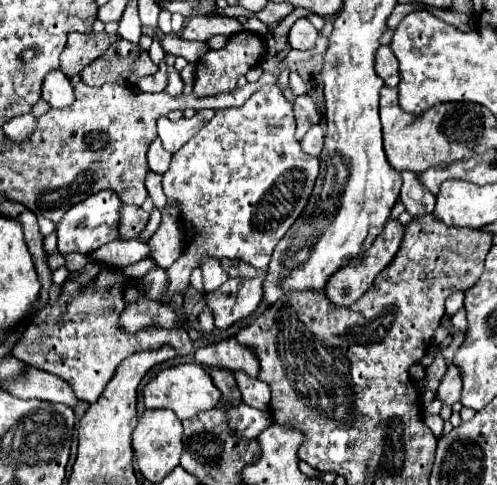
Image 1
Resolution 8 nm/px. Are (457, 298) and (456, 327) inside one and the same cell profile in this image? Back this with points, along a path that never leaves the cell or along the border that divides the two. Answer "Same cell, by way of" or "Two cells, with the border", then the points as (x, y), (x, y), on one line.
Two cells, with the border (451, 317), (453, 317), (453, 315), (455, 315), (457, 311), (460, 311), (462, 308), (464, 308)

